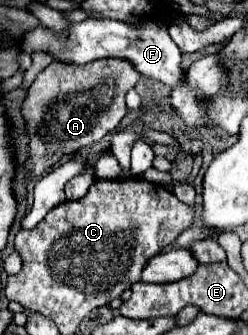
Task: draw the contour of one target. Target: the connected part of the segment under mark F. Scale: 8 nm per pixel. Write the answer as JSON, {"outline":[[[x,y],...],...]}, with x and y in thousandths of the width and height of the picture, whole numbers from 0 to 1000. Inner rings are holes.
{"outline":[[[343,57],[327,69],[286,69],[278,81],[238,93],[149,75],[109,99],[93,99],[85,146],[93,158],[173,152],[246,188],[310,188],[310,194],[423,170],[504,176],[577,230],[633,236],[681,260],[714,260],[722,248],[738,248],[746,230],[730,206],[730,152],[681,110],[665,69],[585,69],[577,81],[528,81],[512,69],[480,69],[456,57]]]}

